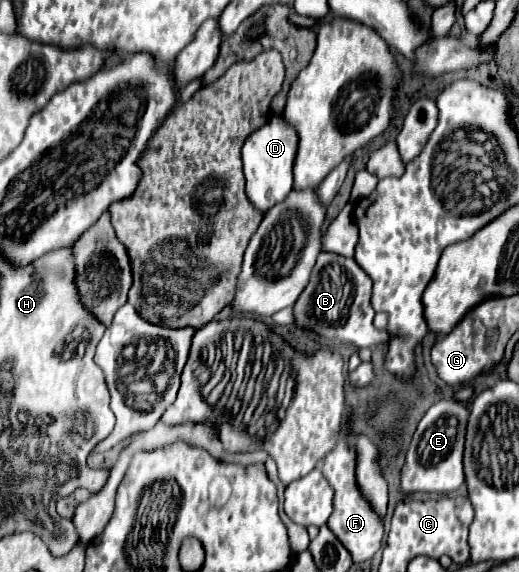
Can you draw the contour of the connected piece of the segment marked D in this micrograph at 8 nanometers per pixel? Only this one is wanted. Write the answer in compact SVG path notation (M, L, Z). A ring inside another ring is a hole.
M272 116L262 128L252 132L242 148L242 160L244 160L244 176L246 176L246 196L250 202L262 210L268 212L278 200L284 200L286 192L292 190L294 182L294 160L298 150L298 134L296 130L284 120L284 116Z

